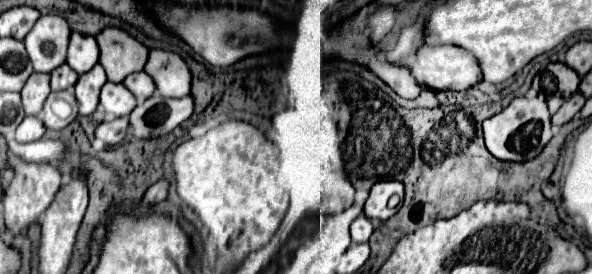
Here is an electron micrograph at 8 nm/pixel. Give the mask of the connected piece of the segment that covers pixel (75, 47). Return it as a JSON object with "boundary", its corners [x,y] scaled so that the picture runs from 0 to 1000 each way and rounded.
{"boundary":[[[125,117],[118,131],[118,168],[115,168],[115,204],[111,234],[128,263],[128,270],[145,270],[159,234],[166,226],[166,161],[159,131],[142,131]]]}

